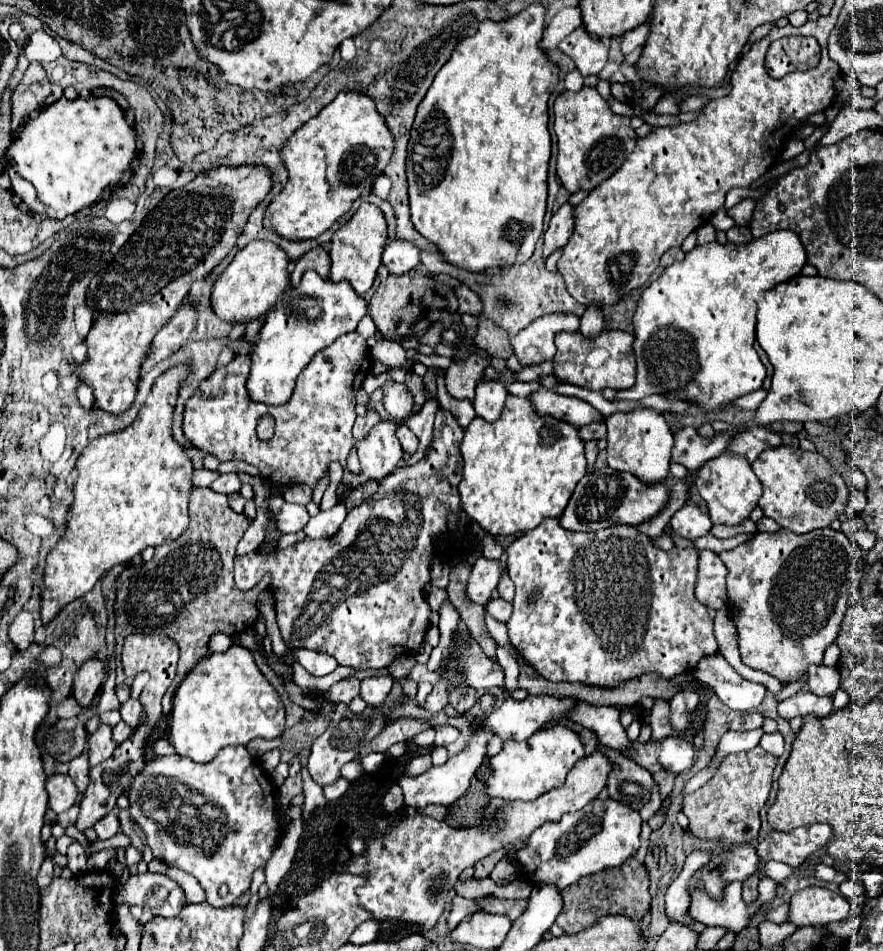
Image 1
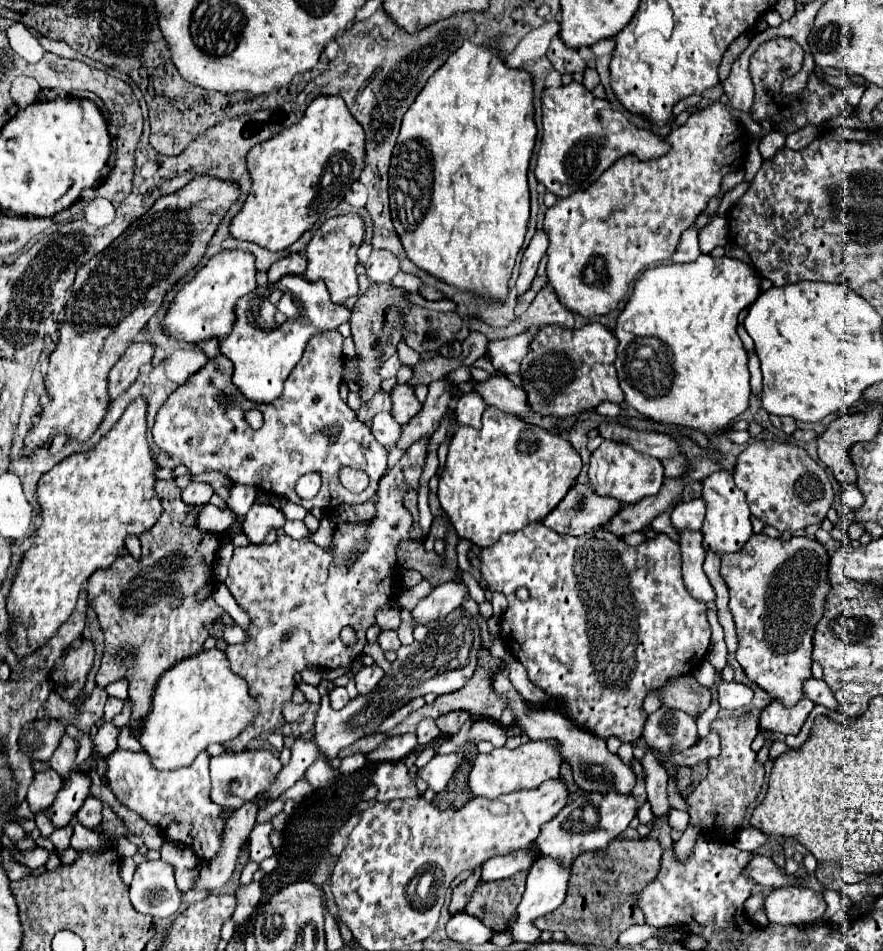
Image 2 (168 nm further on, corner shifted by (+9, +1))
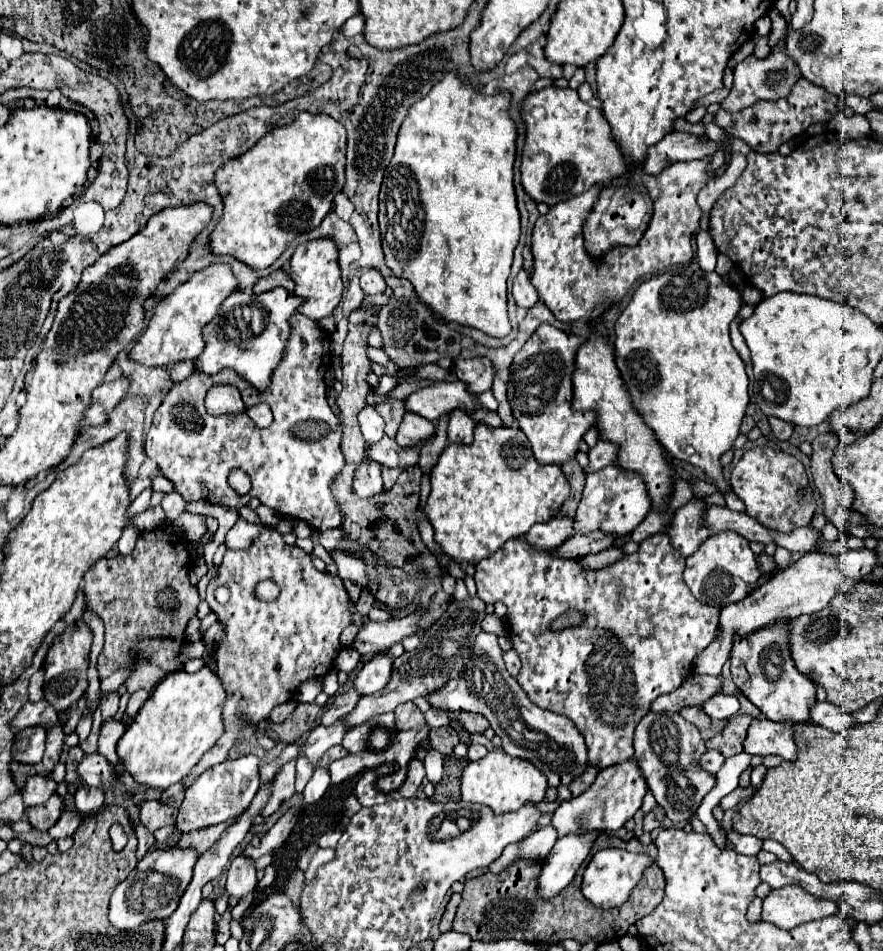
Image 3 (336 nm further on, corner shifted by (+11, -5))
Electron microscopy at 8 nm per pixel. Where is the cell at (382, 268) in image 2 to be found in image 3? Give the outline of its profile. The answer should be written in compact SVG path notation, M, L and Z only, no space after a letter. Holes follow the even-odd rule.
M369 268L367 272L361 274L361 288L367 296L371 294L379 294L379 292L385 292L387 284L385 284L385 278L383 274L377 270L377 268Z

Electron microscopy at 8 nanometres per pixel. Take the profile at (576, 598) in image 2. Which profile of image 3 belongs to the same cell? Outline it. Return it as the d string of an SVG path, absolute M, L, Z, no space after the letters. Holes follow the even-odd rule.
M667 534L649 536L635 554L601 570L585 570L581 558L561 558L555 550L537 550L525 538L507 540L505 546L477 564L477 596L483 602L503 602L507 606L509 638L523 664L517 682L535 706L565 714L573 720L587 742L589 762L593 766L607 768L633 758L633 732L649 712L653 698L679 688L683 678L693 672L697 654L715 638L721 610L699 602L691 594L683 580L683 570L685 558L673 550ZM569 610L581 612L583 622L579 626L551 630L551 624ZM641 620L649 620L655 626L647 638L635 632ZM589 666L593 666L593 684L587 672Z

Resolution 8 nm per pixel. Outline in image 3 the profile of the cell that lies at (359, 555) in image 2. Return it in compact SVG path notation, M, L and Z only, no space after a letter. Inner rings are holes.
M265 528L263 534L253 542L249 550L227 550L223 556L223 562L219 564L219 576L209 582L207 586L207 602L211 610L219 614L219 620L227 626L227 638L217 646L215 660L217 660L217 676L223 680L223 686L227 690L227 702L223 710L223 720L227 722L227 734L223 740L217 742L201 760L195 770L187 778L183 778L183 786L191 784L201 770L211 768L211 764L219 764L227 758L229 750L235 746L237 738L241 736L245 726L255 726L259 720L267 718L269 712L289 702L297 690L297 686L309 678L323 678L327 672L333 670L335 658L341 652L339 636L341 632L353 622L353 612L349 608L349 592L343 586L343 580L339 576L331 576L329 572L319 572L313 568L311 558L305 550L297 546L287 546L281 538L281 534L275 528ZM263 580L273 580L279 586L279 598L265 602L255 596L255 588ZM217 586L227 586L231 592L231 598L227 604L219 604L215 600ZM237 714L245 714L247 720L241 720Z

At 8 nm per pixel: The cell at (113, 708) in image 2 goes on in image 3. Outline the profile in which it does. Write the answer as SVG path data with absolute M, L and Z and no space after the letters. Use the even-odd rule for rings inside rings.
M111 692L111 694L107 694L107 696L101 700L101 714L103 714L103 720L113 718L117 710L119 710L119 694L117 694L117 692Z

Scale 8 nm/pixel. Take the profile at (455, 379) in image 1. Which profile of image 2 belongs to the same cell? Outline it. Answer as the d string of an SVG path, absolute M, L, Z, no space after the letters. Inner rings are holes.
M445 380L429 384L429 394L423 404L423 410L405 426L401 426L401 438L397 440L399 450L407 450L421 438L431 438L433 432L441 426L441 418L447 414L447 404L451 402L451 386Z

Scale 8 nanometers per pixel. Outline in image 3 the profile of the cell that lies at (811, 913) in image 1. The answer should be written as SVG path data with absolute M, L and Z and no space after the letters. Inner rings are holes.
M783 886L779 890L771 890L763 900L761 918L783 930L791 930L799 924L821 920L835 912L837 906L831 900L815 898L801 890L801 886Z

